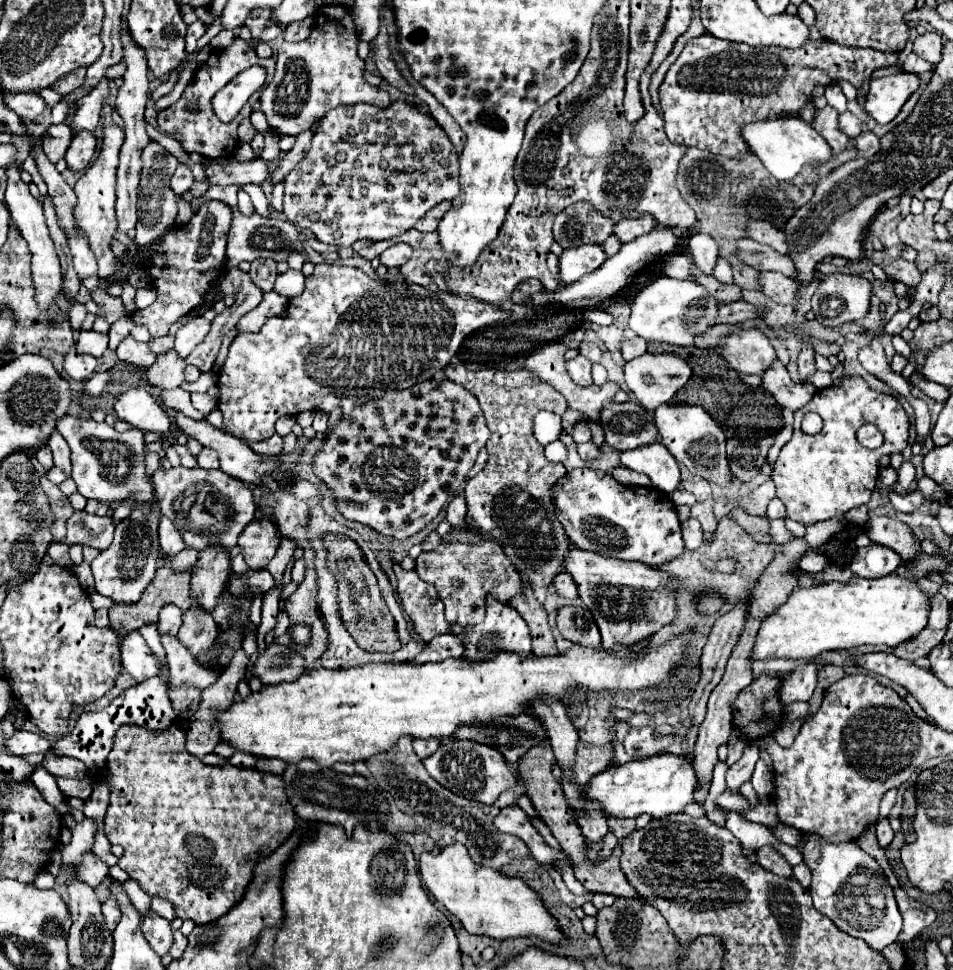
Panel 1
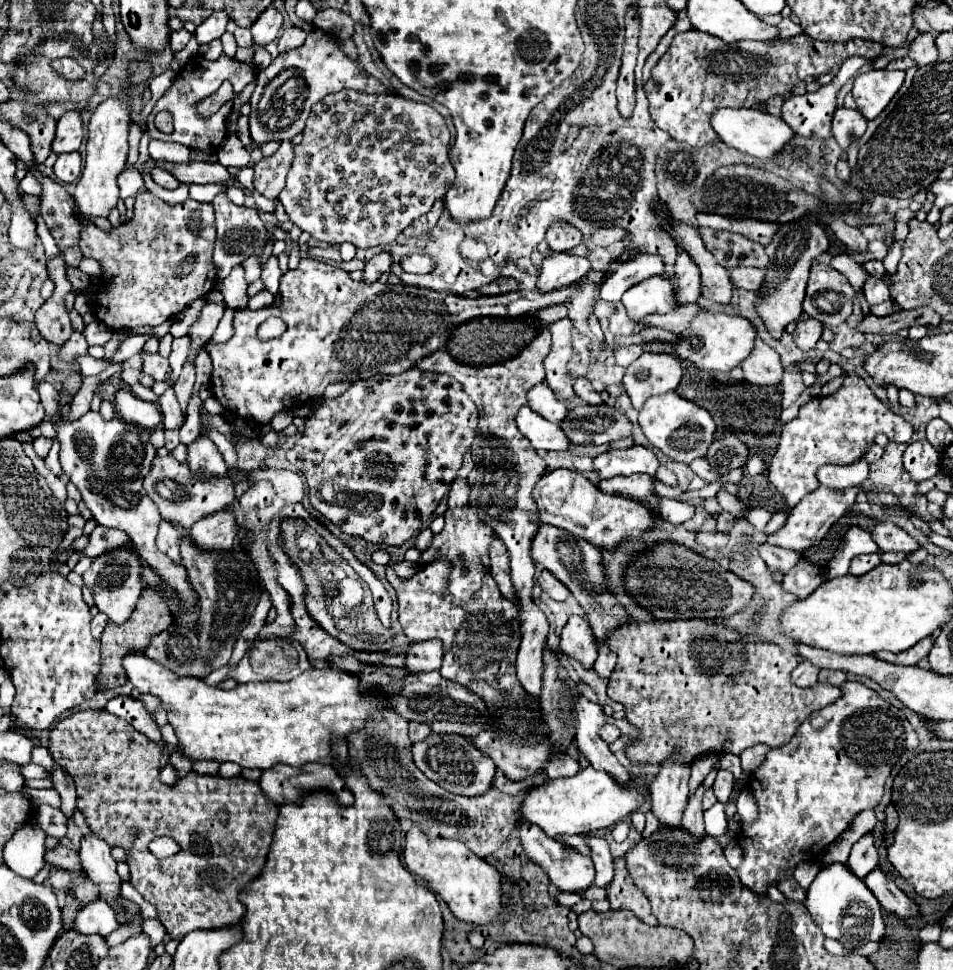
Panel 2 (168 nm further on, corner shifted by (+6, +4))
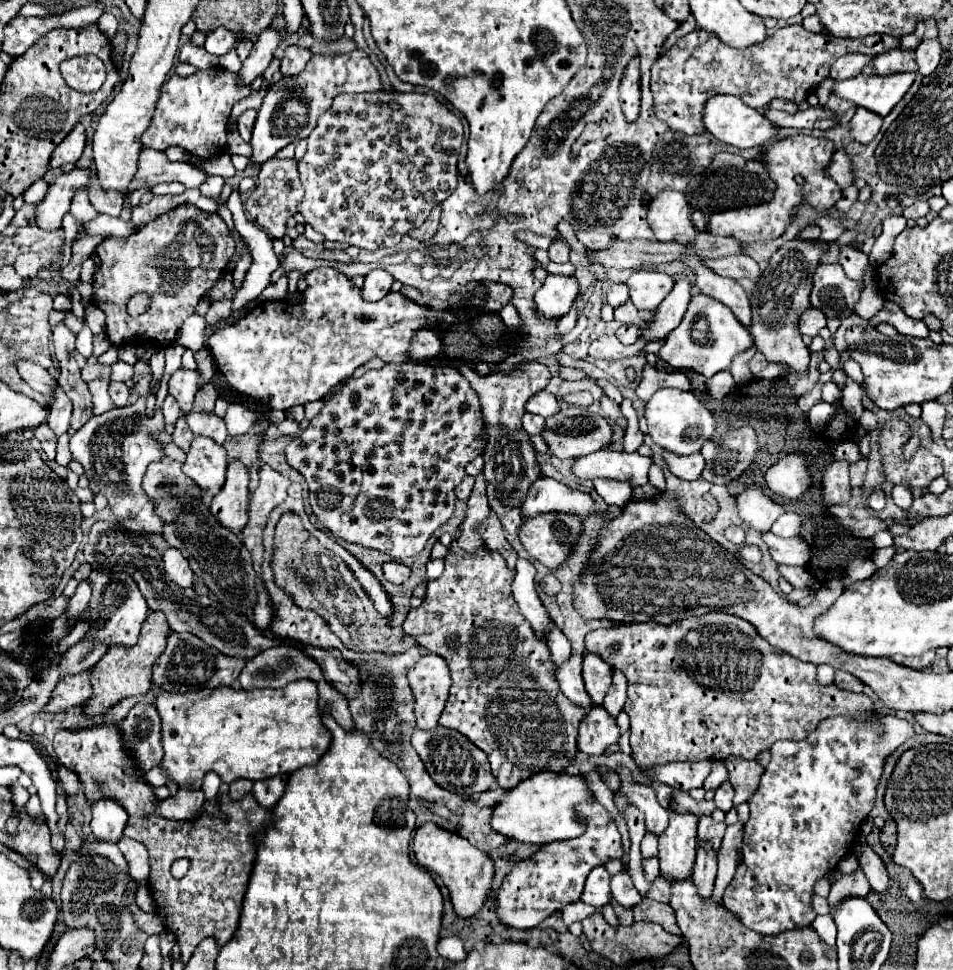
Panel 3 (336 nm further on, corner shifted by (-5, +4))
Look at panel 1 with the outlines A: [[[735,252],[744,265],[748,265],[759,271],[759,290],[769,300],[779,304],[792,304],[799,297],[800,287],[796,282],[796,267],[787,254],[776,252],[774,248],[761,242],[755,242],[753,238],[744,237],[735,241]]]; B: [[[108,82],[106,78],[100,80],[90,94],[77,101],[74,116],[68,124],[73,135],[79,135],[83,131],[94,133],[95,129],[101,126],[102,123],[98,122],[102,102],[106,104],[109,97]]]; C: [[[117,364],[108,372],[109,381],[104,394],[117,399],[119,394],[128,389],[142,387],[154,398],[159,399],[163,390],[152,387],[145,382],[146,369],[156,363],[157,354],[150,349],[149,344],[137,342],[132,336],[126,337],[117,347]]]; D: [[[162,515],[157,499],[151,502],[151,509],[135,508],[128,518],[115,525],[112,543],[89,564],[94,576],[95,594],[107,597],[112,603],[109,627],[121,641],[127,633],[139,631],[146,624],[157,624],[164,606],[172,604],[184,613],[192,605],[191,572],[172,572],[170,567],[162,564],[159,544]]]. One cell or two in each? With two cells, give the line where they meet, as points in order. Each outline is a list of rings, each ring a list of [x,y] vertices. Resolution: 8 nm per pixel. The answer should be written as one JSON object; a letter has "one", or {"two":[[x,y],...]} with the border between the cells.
{"A":{"two":[[759,272],[762,270],[779,271],[794,278]]},"B":"one","C":{"two":[[119,362],[133,363],[145,369]]},"D":{"two":[[161,564],[156,568],[153,578],[143,589],[136,603],[112,604]]}}

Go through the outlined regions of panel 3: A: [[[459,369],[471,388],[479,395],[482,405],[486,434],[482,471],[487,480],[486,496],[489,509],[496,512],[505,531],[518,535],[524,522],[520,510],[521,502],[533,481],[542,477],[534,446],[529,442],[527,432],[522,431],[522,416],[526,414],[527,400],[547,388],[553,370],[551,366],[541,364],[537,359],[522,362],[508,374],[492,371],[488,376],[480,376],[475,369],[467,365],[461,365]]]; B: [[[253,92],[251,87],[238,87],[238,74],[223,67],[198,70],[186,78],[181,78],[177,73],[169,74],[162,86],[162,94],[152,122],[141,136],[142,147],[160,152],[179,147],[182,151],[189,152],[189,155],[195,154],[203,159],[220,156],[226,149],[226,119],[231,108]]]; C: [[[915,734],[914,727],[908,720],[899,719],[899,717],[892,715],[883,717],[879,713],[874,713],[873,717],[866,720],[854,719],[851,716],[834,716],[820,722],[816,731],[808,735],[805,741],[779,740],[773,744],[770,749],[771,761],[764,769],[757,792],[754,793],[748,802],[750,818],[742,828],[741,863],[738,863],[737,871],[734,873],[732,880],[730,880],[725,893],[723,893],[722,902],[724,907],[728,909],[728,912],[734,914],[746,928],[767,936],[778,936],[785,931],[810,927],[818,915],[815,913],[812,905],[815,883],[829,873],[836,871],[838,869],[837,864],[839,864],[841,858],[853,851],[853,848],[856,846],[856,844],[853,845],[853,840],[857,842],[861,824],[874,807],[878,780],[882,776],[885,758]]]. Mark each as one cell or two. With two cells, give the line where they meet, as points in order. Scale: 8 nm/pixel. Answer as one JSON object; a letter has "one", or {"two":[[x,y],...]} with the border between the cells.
{"A":"one","B":"one","C":"one"}

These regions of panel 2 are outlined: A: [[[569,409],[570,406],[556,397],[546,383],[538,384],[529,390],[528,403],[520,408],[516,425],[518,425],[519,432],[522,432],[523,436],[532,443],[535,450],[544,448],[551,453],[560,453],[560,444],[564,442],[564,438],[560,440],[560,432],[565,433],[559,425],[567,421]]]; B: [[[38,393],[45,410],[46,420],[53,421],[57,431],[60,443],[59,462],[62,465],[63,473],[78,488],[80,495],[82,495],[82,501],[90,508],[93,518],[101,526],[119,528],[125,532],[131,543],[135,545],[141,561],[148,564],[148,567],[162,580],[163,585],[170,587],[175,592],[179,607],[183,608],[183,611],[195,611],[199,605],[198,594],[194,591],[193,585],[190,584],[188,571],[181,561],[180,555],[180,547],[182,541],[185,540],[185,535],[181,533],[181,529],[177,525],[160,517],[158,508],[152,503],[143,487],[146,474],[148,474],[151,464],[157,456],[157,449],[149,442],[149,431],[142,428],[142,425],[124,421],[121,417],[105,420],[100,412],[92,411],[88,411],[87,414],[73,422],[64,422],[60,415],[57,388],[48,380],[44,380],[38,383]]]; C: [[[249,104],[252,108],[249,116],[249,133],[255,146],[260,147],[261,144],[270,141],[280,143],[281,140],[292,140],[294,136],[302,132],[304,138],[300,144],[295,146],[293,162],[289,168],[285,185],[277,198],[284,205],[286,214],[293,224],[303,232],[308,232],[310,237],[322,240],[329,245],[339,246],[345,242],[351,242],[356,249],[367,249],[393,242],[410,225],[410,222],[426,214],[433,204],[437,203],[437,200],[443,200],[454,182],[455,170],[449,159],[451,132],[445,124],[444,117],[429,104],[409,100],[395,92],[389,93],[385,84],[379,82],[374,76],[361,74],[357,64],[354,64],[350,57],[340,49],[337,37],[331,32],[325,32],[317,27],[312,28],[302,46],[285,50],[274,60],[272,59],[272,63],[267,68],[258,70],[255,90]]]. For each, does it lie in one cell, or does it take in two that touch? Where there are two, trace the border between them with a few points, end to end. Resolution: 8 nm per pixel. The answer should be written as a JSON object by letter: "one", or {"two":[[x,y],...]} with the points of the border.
{"A":{"two":[[527,405],[543,416],[558,425]]},"B":{"two":[[162,519],[159,522],[154,543],[160,551],[175,562],[181,562]]},"C":{"two":[[387,93],[365,93],[345,88],[326,94],[310,109],[304,122],[303,131]]}}

